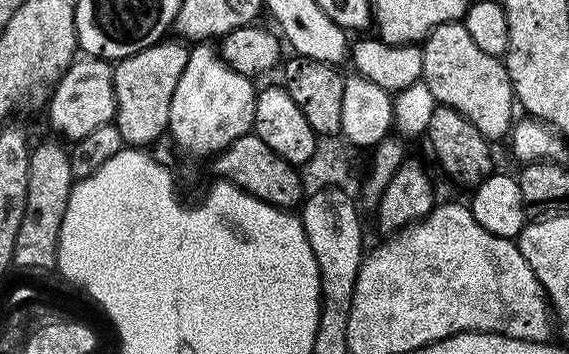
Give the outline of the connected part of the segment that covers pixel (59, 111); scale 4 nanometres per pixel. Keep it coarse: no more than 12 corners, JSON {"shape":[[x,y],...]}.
{"shape":[[75,60],[49,94],[70,143],[118,112],[113,68]]}

